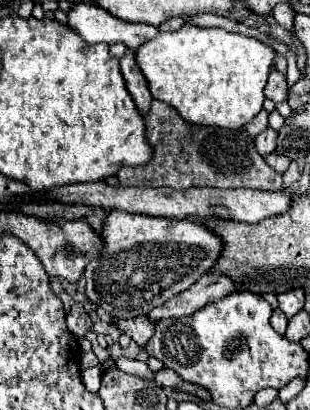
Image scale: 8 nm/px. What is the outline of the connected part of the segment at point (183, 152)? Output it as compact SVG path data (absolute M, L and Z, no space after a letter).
M152 100L150 112L144 116L146 134L154 146L154 158L146 166L124 166L116 176L122 186L144 188L172 188L186 190L192 186L212 188L256 188L280 190L282 176L272 170L264 156L256 150L254 138L246 130L224 130L216 126L188 126L174 106Z

